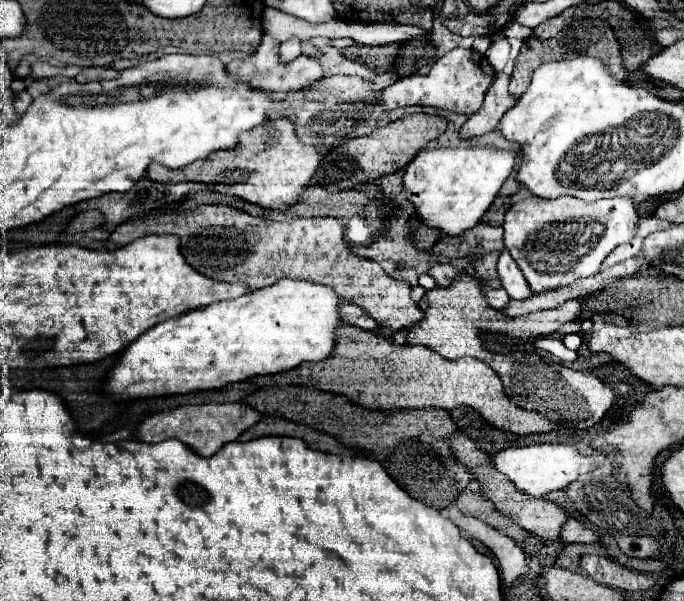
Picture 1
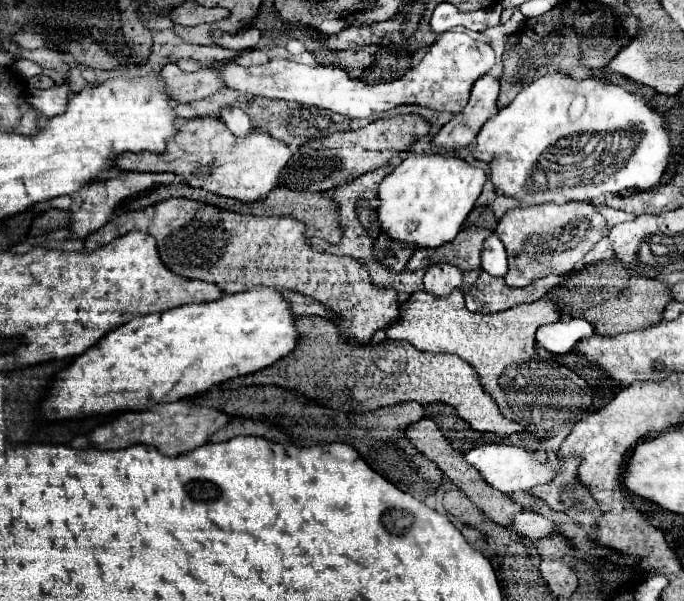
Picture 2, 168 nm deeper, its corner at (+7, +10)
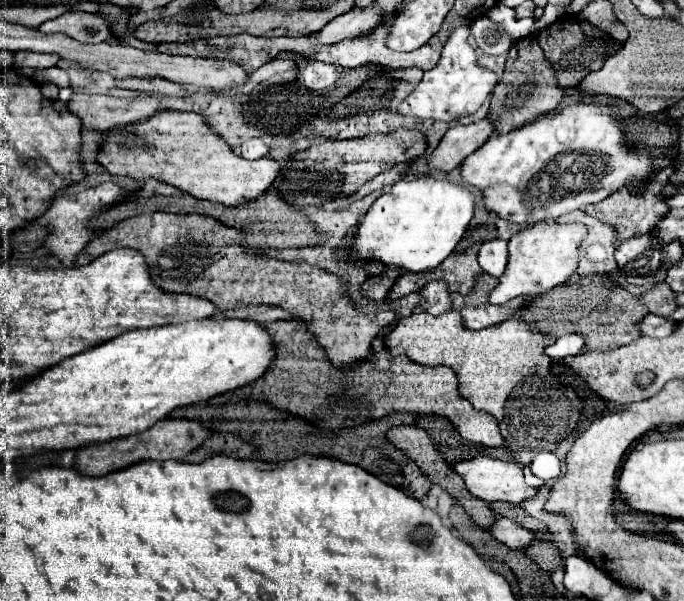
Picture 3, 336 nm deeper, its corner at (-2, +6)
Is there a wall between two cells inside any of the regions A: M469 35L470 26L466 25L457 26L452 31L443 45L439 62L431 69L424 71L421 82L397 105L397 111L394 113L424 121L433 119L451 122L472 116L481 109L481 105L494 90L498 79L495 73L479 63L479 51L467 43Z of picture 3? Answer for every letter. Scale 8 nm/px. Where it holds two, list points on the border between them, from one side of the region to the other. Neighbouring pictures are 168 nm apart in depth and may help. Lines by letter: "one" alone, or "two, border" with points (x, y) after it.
A: one

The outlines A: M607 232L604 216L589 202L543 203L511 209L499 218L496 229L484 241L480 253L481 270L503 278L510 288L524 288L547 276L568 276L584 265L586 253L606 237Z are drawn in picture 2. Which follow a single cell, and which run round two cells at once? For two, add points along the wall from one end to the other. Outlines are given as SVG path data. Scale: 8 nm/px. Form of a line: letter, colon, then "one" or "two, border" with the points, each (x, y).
A: two, border (492, 232), (505, 248), (507, 270), (503, 278)

